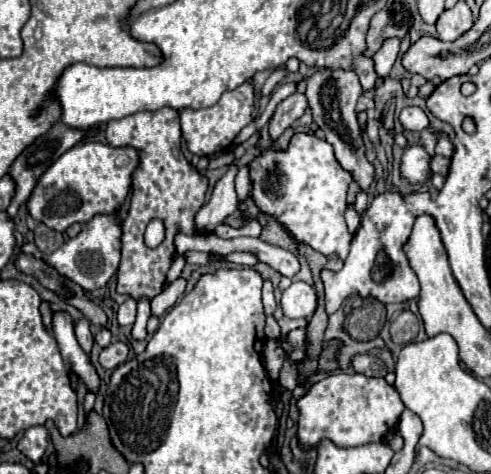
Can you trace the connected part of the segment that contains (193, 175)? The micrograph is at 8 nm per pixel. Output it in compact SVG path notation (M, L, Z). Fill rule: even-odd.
M160 108L154 112L136 112L120 120L106 124L108 144L114 148L134 148L138 152L138 166L132 174L132 202L128 216L122 220L122 266L118 268L118 294L132 296L134 300L152 300L162 292L166 274L172 266L176 246L174 236L178 232L194 236L198 234L194 216L204 206L208 178L202 176L182 154L180 120L172 108ZM160 218L166 226L166 238L158 248L144 246L144 230L150 220Z

